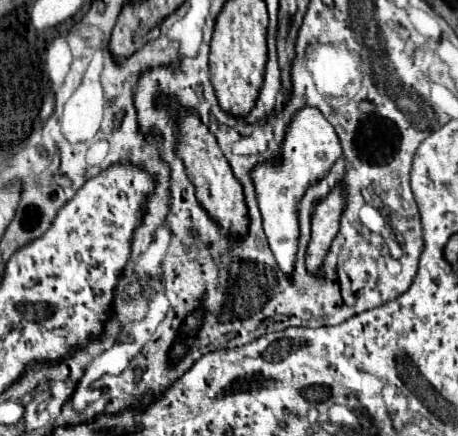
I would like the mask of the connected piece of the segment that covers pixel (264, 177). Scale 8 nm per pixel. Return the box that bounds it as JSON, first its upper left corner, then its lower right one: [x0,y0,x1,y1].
[251,105,341,275]

